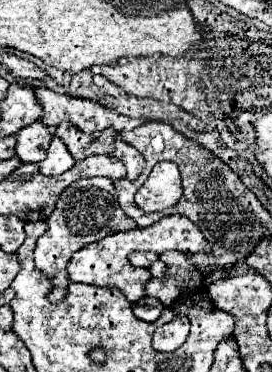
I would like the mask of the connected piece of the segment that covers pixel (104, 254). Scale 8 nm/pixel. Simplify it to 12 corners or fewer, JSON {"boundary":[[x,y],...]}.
{"boundary":[[185,215],[115,233],[69,259],[73,283],[119,287],[131,303],[151,275],[133,251],[207,253]]}

